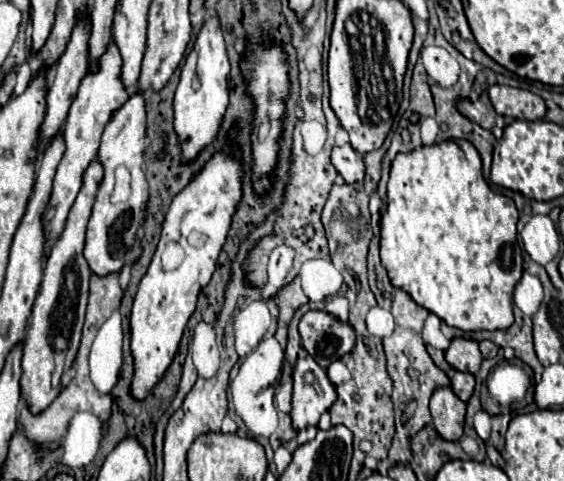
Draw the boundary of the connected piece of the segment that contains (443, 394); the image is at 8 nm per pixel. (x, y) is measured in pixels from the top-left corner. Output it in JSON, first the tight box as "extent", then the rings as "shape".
{"extent":[430,386,466,440],"shape":[[[450,386],[436,388],[430,398],[430,412],[434,428],[446,440],[460,440],[464,430],[464,414],[466,404],[454,394]]]}

